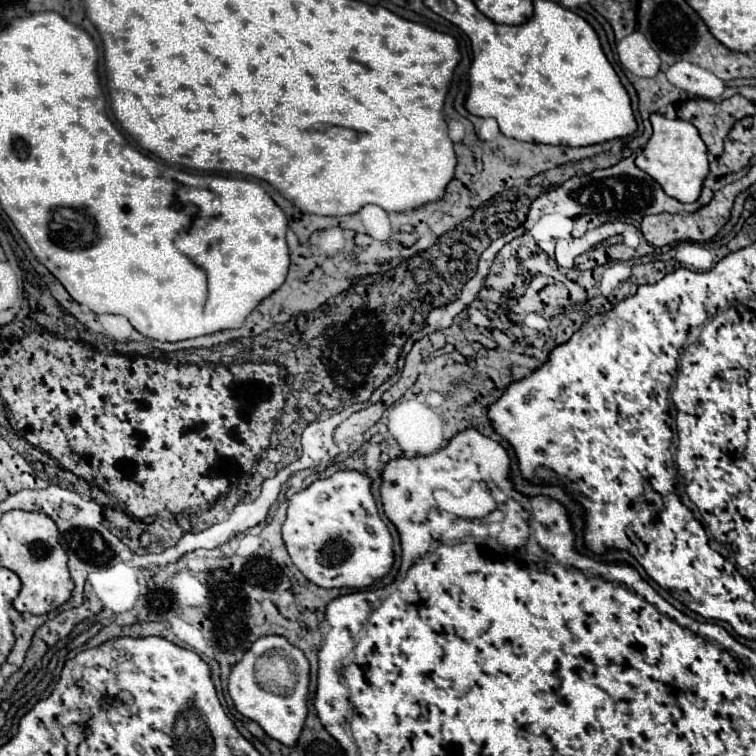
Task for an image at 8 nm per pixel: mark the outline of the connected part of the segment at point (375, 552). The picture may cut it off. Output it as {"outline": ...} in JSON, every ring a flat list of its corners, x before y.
{"outline":[[339,470,329,478,315,480,307,490,293,494,283,524,283,540,293,564,313,584,321,588,365,588,375,578,385,576,393,566,393,540,387,524,377,516,375,500,369,490,371,480,355,470]]}

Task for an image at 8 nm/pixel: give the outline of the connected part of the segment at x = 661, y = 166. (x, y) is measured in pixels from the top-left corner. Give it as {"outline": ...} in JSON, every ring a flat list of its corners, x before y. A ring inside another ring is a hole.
{"outline":[[651,114,651,126,653,134,641,154,635,158,635,164,649,174,667,196,679,200,679,202,695,202,701,194,703,178,709,172,707,162,707,148,697,132,697,128,691,122,685,122,681,118,669,120,663,114]]}

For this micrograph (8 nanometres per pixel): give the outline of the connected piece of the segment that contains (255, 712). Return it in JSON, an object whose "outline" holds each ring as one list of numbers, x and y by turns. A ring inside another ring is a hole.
{"outline":[[267,636,253,642,243,658,231,668,229,696,235,708,249,720,257,722,267,736,281,744,295,744,307,716,309,662,305,654,291,646,283,636]]}

